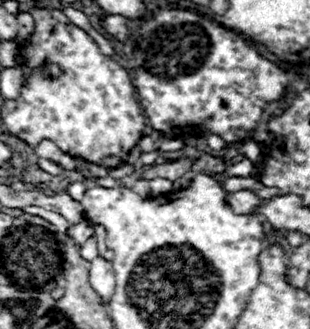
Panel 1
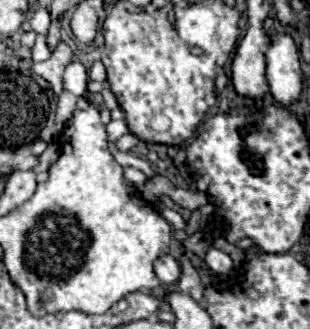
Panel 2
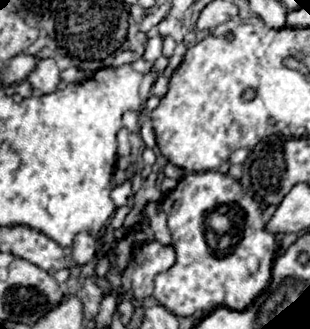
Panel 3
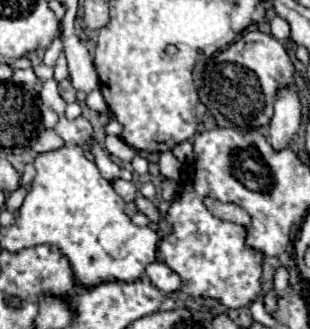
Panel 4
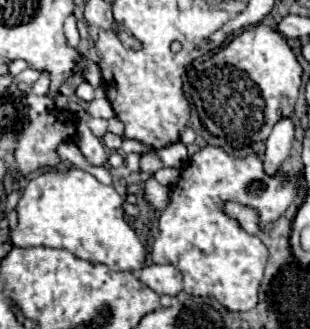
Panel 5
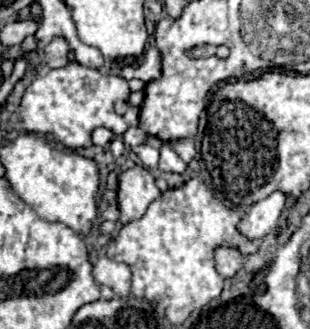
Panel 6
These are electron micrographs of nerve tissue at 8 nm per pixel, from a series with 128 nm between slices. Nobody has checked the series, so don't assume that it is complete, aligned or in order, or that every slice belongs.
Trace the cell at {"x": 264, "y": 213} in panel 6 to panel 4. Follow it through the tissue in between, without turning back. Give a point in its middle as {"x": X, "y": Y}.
{"x": 286, "y": 124}

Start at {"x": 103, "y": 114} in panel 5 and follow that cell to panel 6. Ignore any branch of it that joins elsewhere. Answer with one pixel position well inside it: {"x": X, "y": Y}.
{"x": 68, "y": 104}

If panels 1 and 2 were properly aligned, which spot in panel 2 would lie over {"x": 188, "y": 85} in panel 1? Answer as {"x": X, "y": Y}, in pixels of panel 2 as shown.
{"x": 242, "y": 155}

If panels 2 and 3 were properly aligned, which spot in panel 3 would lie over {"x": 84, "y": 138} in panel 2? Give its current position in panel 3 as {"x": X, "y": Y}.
{"x": 121, "y": 96}

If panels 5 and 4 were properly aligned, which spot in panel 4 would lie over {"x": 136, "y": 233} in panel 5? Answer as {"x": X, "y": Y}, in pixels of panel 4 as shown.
{"x": 136, "y": 232}

